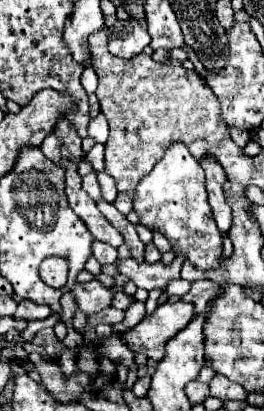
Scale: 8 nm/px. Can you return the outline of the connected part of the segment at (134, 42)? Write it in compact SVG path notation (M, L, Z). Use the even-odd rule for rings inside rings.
M123 20L109 28L109 50L119 58L133 58L149 44L149 32L135 20Z

